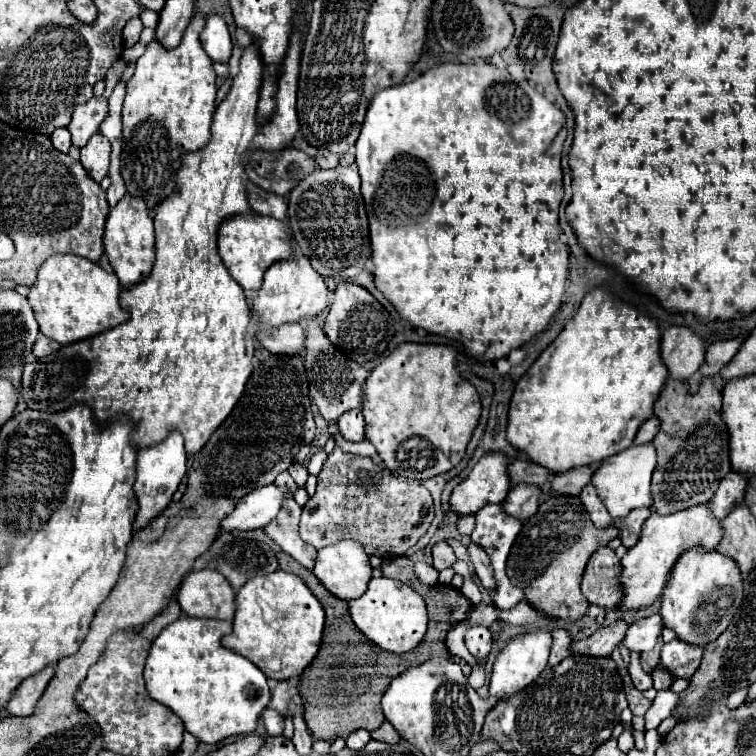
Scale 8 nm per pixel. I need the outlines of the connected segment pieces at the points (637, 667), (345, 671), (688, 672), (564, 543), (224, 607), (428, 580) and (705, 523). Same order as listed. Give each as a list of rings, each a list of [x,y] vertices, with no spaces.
[[[631,651],[628,672],[635,687],[640,691],[646,691],[653,687],[653,680],[650,674],[643,671],[639,660],[640,654],[635,651]]]
[[[261,529],[255,531],[255,537],[263,543],[273,545],[279,559],[279,567],[299,575],[313,591],[313,595],[321,601],[325,613],[335,615],[329,617],[325,623],[323,643],[317,657],[299,677],[299,695],[303,699],[305,723],[311,735],[315,739],[337,739],[349,737],[357,729],[375,731],[385,721],[381,711],[381,697],[387,691],[391,679],[407,671],[407,663],[391,663],[391,653],[379,649],[375,643],[369,643],[369,639],[355,627],[347,611],[347,601],[341,601],[335,595],[331,595],[311,571],[305,571],[295,559],[283,555],[283,551],[279,551],[279,547],[273,541],[269,541]]]
[[[681,639],[665,643],[661,651],[661,663],[665,663],[665,667],[669,667],[669,671],[675,673],[675,677],[691,677],[697,671],[701,657],[703,647],[695,647]]]
[[[549,495],[539,505],[539,511],[523,521],[523,529],[507,559],[507,575],[513,585],[525,591],[527,603],[535,609],[555,619],[577,619],[589,607],[579,587],[585,565],[597,547],[607,545],[615,537],[619,537],[619,529],[615,525],[597,529],[579,497]]]
[[[215,569],[191,571],[177,591],[177,603],[189,617],[213,617],[231,621],[235,613],[233,601],[235,591]]]
[[[415,561],[413,571],[415,571],[415,575],[419,577],[421,583],[425,583],[425,585],[435,585],[437,583],[437,575],[439,573],[435,571],[435,567],[431,567],[427,563],[421,563],[421,561]]]
[[[701,503],[669,515],[661,515],[653,511],[651,517],[643,523],[641,539],[621,559],[621,565],[623,565],[621,585],[625,587],[625,599],[621,601],[621,609],[641,609],[645,605],[651,605],[663,593],[665,581],[669,579],[669,573],[677,561],[677,555],[681,555],[685,547],[693,547],[701,543],[705,549],[713,549],[719,545],[721,537],[723,537],[721,521],[713,515],[713,509],[709,503]]]

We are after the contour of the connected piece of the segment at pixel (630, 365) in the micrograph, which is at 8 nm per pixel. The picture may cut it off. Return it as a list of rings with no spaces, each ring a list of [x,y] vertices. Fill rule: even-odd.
[[[595,287],[591,289],[583,301],[581,307],[577,309],[575,317],[571,321],[567,321],[565,329],[557,335],[557,339],[537,357],[537,361],[529,367],[529,371],[517,381],[515,385],[515,393],[511,399],[511,407],[509,407],[509,425],[507,425],[507,439],[511,445],[515,445],[517,449],[521,449],[527,457],[531,457],[533,461],[541,463],[543,467],[549,467],[549,471],[557,473],[557,471],[565,471],[565,467],[577,467],[577,463],[601,463],[603,459],[627,449],[633,445],[633,439],[637,435],[637,429],[655,413],[655,401],[661,393],[661,387],[665,385],[665,379],[669,377],[669,371],[661,359],[661,331],[659,331],[659,321],[655,317],[649,317],[645,313],[641,313],[637,307],[617,299],[609,289],[605,287]]]

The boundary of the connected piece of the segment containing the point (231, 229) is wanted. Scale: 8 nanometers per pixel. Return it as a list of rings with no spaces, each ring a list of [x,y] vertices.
[[[237,215],[235,219],[227,219],[223,225],[221,225],[221,231],[219,231],[219,255],[229,271],[229,275],[249,293],[255,293],[261,283],[263,283],[263,273],[277,261],[285,261],[293,255],[293,245],[291,245],[291,235],[289,235],[289,229],[283,221],[277,221],[273,217],[263,217],[263,215]]]

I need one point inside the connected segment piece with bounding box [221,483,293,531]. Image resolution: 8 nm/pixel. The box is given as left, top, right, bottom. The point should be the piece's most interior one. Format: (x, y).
(255, 510)

